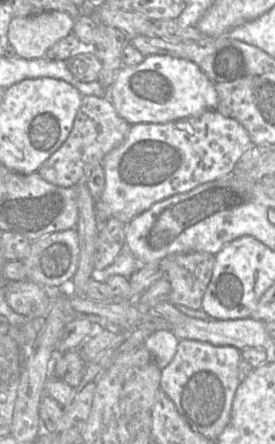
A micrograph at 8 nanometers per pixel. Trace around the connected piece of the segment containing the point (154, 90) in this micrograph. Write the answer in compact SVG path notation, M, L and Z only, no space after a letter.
M149 55L145 56L142 63L136 66L123 66L115 76L115 79L110 87L107 88L107 97L112 102L115 110L124 120L126 120L130 125L139 123L167 123L170 121L179 120L182 118L198 116L207 110L215 110L218 103L217 91L211 82L211 80L205 75L205 73L196 65L194 62L176 58L168 55Z

